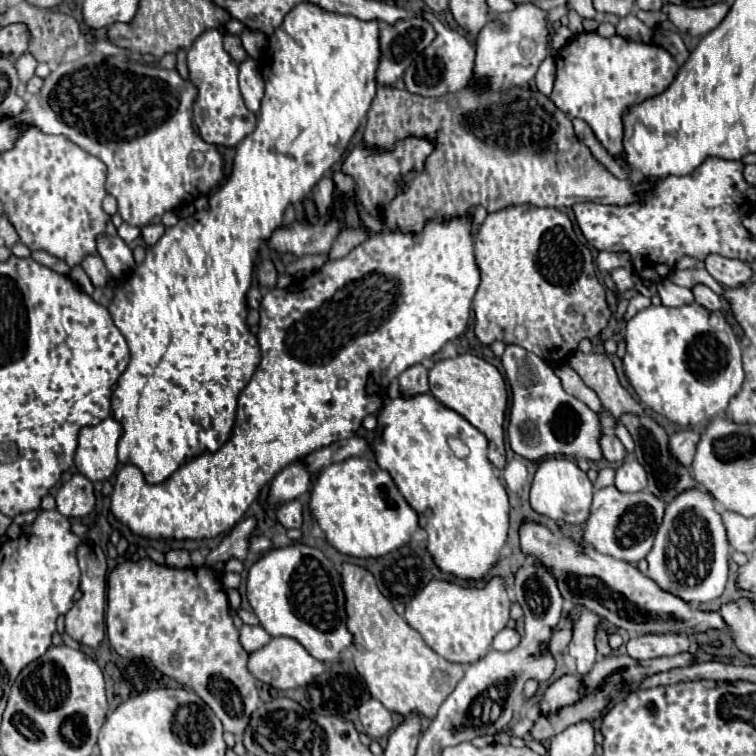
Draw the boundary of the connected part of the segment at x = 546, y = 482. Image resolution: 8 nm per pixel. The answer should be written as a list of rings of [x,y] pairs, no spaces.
[[[550,457],[540,461],[536,475],[532,479],[532,489],[530,489],[530,505],[536,513],[546,515],[554,521],[564,519],[566,523],[572,525],[582,525],[588,519],[588,509],[592,503],[592,493],[594,487],[586,473],[566,457]]]

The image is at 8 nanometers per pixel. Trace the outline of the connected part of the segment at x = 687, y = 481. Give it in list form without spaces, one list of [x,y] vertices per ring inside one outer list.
[[[624,413],[620,417],[622,425],[630,431],[634,443],[636,443],[636,459],[648,469],[648,487],[646,491],[654,493],[656,497],[660,497],[662,501],[672,501],[672,497],[676,497],[678,493],[682,493],[684,489],[690,489],[696,485],[696,481],[690,477],[690,471],[686,467],[682,467],[670,453],[668,453],[668,435],[666,431],[648,415],[632,415],[632,413]]]

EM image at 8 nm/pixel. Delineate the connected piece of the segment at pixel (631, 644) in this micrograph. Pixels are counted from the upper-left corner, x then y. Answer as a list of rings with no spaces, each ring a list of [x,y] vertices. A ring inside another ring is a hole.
[[[662,633],[662,635],[640,635],[632,637],[626,643],[628,655],[632,659],[654,659],[662,655],[678,655],[682,651],[688,651],[690,639],[686,635],[674,635],[674,633]]]

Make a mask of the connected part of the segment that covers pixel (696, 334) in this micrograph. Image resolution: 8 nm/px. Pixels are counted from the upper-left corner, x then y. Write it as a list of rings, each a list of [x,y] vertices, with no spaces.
[[[698,303],[674,309],[664,305],[650,305],[638,311],[626,325],[626,355],[622,363],[624,373],[642,403],[666,419],[690,429],[704,425],[718,413],[724,413],[728,401],[738,395],[744,381],[742,353],[732,327],[722,313],[712,313]]]

